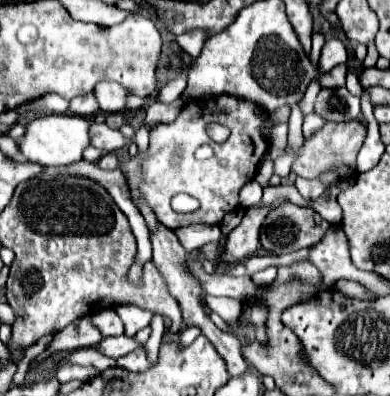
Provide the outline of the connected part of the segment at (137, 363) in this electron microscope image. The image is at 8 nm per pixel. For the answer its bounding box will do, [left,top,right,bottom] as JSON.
[117,349,149,371]

